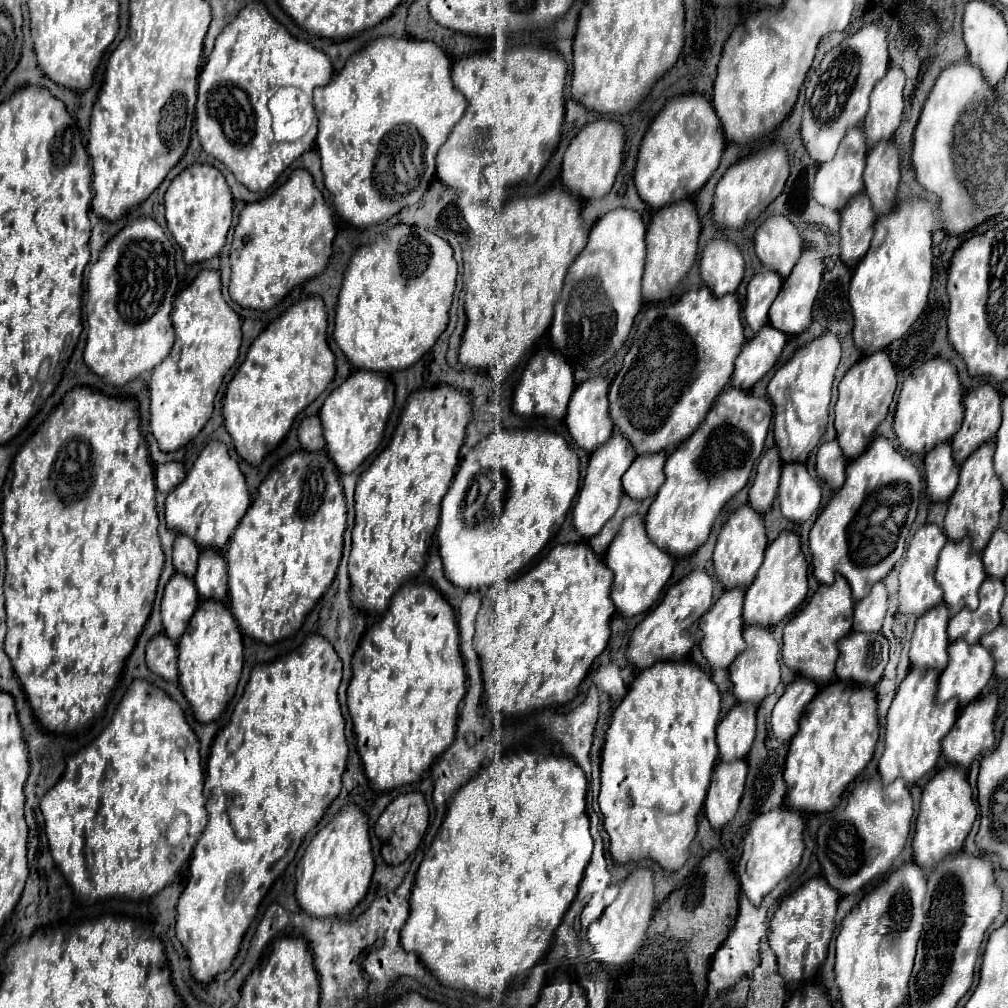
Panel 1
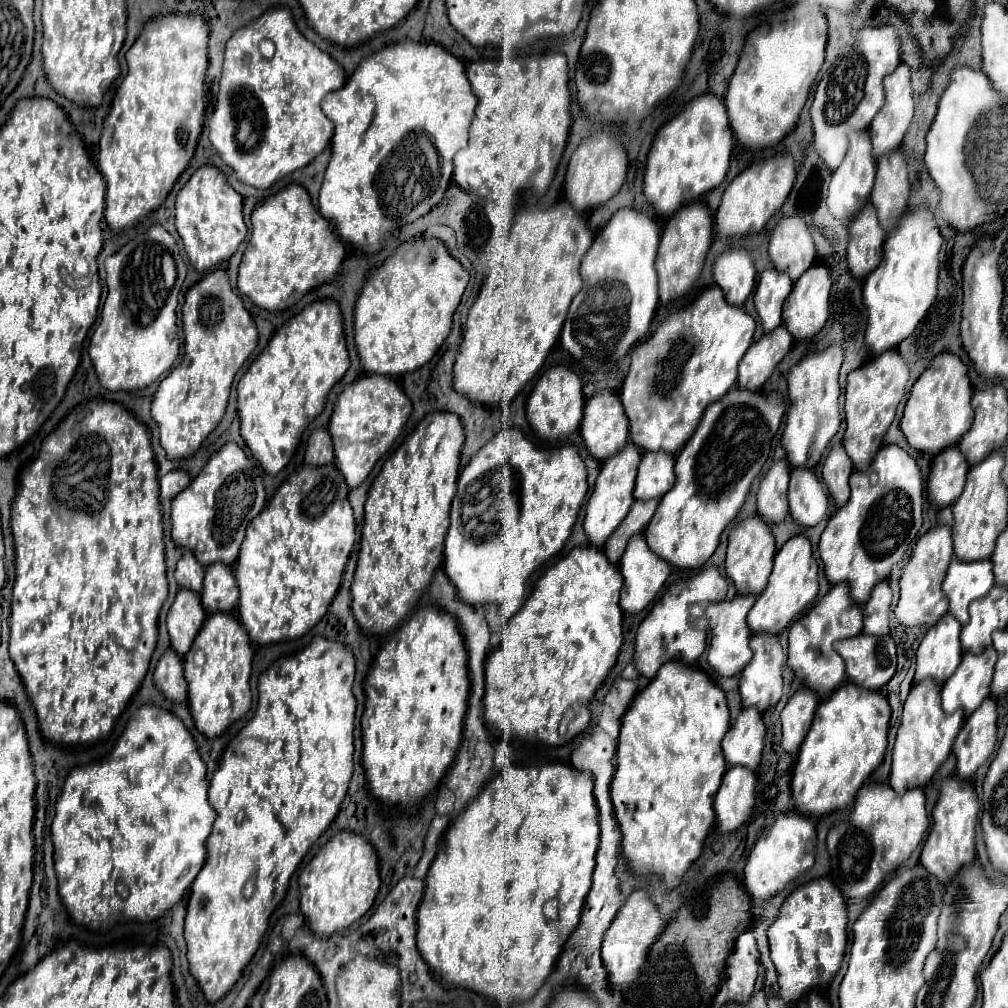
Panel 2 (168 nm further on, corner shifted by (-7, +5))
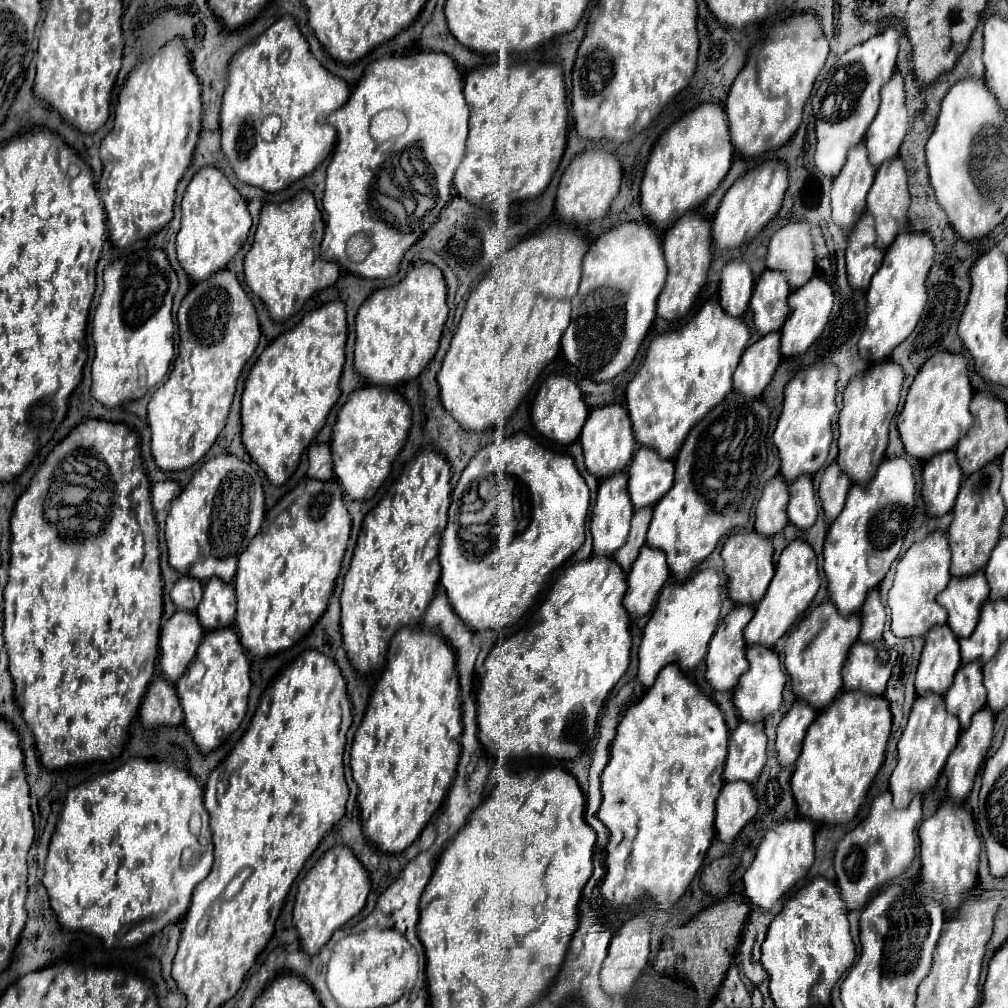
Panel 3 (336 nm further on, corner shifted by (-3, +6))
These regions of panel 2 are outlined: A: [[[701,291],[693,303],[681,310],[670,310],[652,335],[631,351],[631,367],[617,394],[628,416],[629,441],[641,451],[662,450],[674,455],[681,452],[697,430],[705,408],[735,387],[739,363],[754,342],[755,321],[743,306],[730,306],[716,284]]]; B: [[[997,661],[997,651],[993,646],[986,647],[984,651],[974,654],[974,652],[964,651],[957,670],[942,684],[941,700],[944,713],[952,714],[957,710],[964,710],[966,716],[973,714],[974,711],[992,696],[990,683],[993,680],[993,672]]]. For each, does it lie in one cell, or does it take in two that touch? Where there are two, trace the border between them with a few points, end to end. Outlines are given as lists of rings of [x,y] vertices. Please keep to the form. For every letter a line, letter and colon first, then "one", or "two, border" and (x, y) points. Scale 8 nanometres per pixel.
A: one
B: one

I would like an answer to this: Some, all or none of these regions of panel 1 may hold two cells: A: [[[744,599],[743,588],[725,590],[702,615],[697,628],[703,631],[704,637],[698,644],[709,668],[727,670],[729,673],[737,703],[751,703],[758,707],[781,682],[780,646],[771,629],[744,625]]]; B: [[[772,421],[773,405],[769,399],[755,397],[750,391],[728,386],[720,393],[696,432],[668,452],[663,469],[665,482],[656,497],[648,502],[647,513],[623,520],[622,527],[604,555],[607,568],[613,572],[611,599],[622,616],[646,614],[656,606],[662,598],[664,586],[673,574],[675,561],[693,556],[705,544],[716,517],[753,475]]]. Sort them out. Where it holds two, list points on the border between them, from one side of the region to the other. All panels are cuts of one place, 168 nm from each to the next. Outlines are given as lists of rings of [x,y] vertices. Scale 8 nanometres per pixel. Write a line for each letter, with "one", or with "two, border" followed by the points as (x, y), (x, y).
A: two, border (745, 626), (742, 632), (744, 647), (727, 669)
B: two, border (645, 515), (644, 528), (647, 537), (657, 547), (669, 553), (675, 560)

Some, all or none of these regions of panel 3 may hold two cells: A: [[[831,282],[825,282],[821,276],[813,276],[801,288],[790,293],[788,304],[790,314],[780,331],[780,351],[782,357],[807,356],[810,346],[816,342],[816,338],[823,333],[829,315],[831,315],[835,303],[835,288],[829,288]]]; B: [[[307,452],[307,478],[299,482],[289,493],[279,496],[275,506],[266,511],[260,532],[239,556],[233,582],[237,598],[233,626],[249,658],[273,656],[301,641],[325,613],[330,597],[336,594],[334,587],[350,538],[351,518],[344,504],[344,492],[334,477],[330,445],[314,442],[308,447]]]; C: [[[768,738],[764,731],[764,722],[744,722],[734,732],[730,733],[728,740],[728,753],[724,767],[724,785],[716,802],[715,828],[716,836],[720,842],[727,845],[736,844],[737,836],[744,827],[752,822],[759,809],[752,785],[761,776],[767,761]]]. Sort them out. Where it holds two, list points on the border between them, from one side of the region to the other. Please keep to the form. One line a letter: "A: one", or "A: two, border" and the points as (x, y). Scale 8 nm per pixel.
A: one
B: two, border (307, 477), (323, 480), (334, 477)
C: two, border (725, 782), (745, 780), (752, 784)

